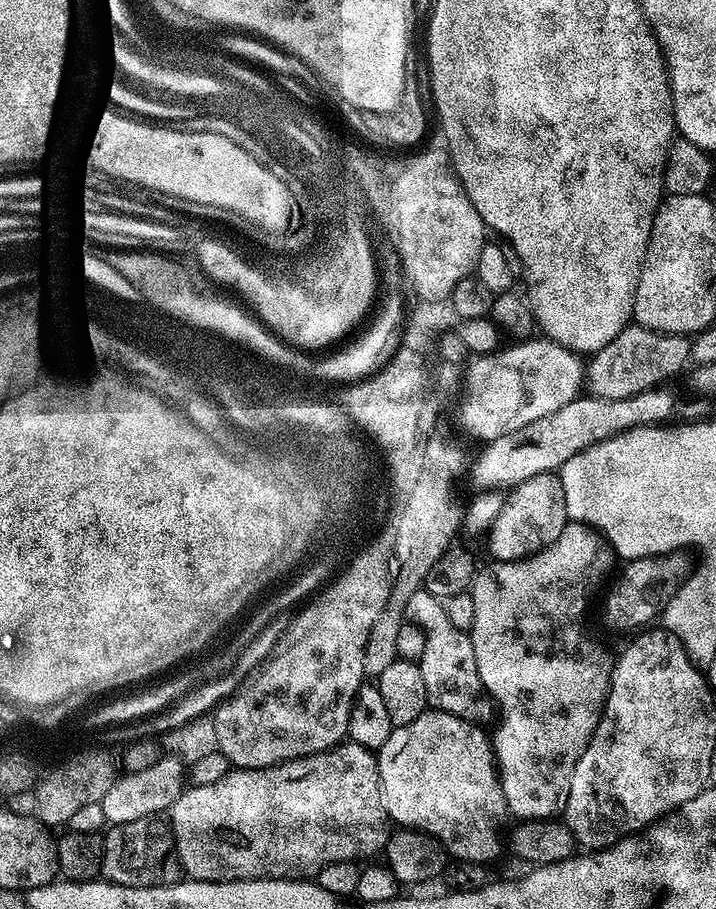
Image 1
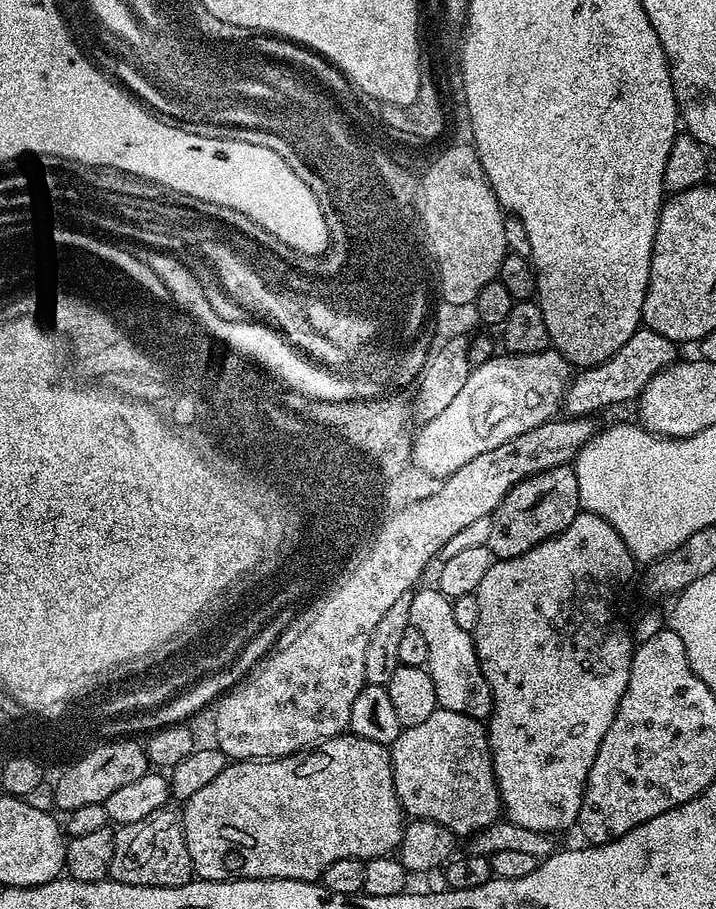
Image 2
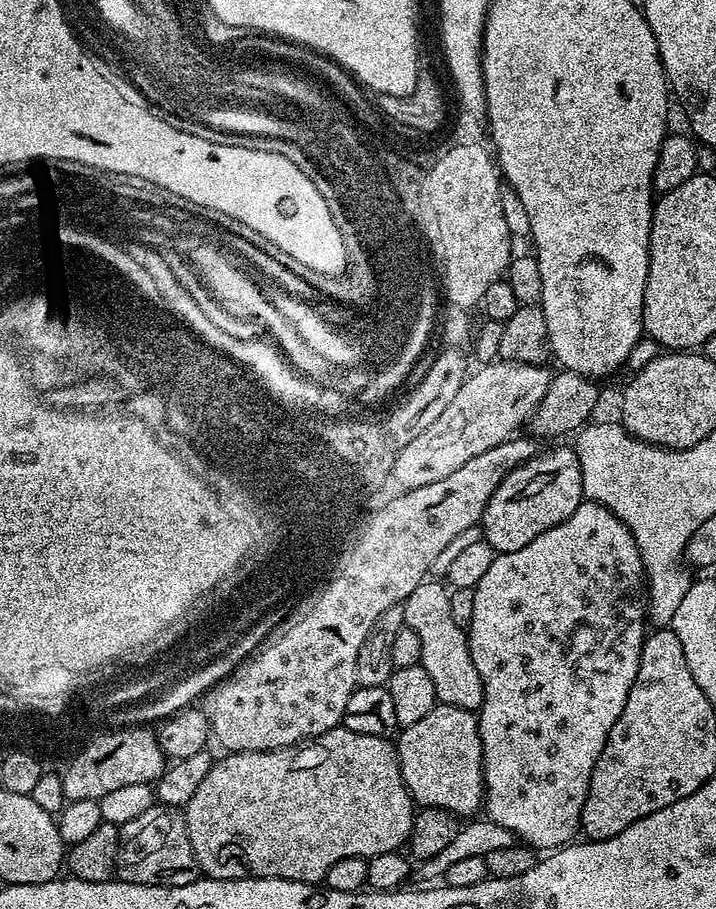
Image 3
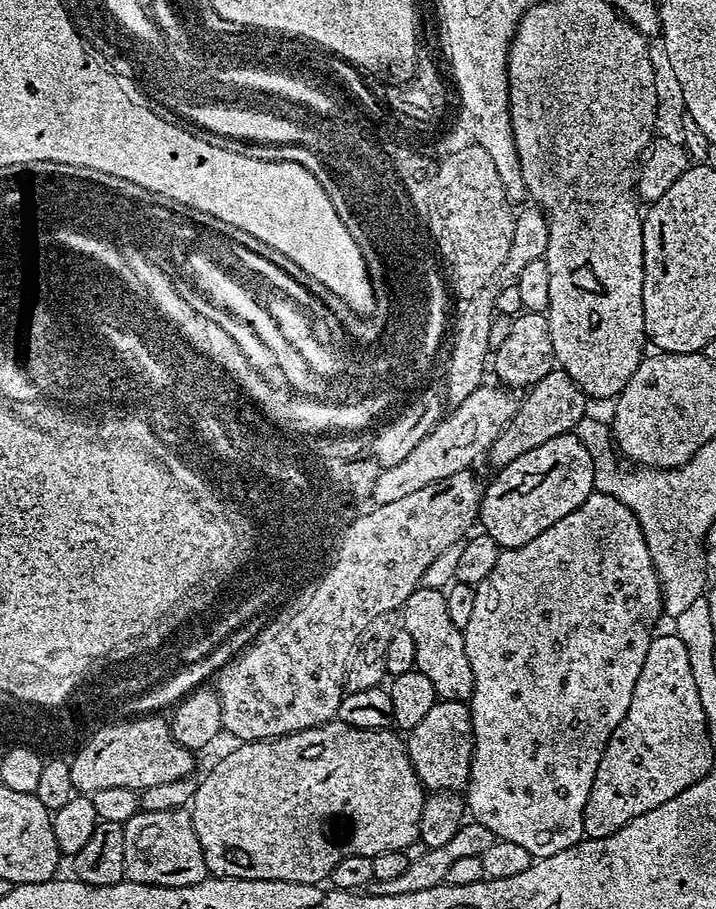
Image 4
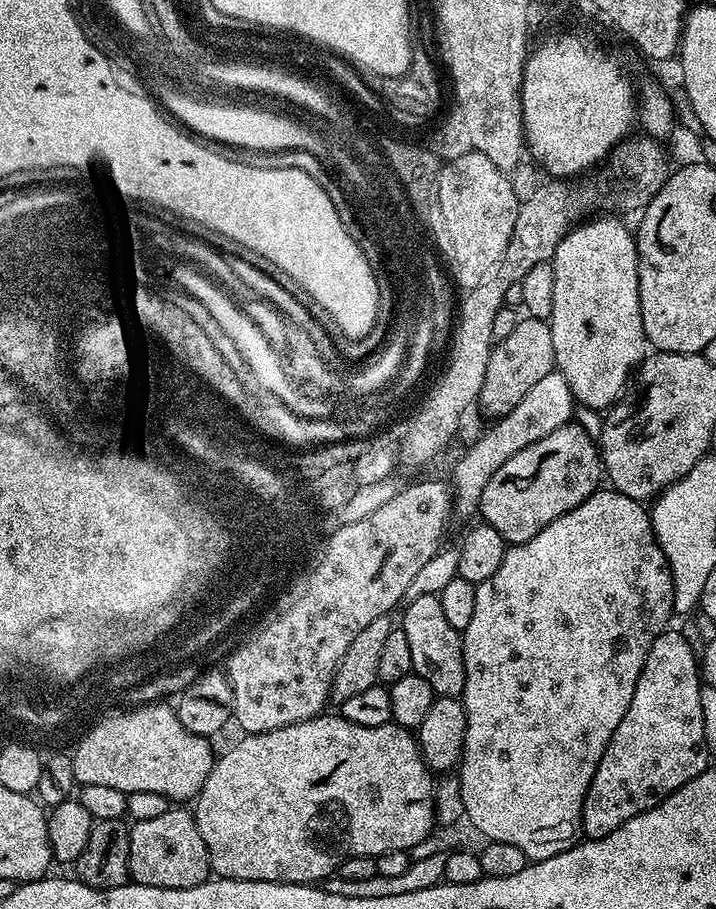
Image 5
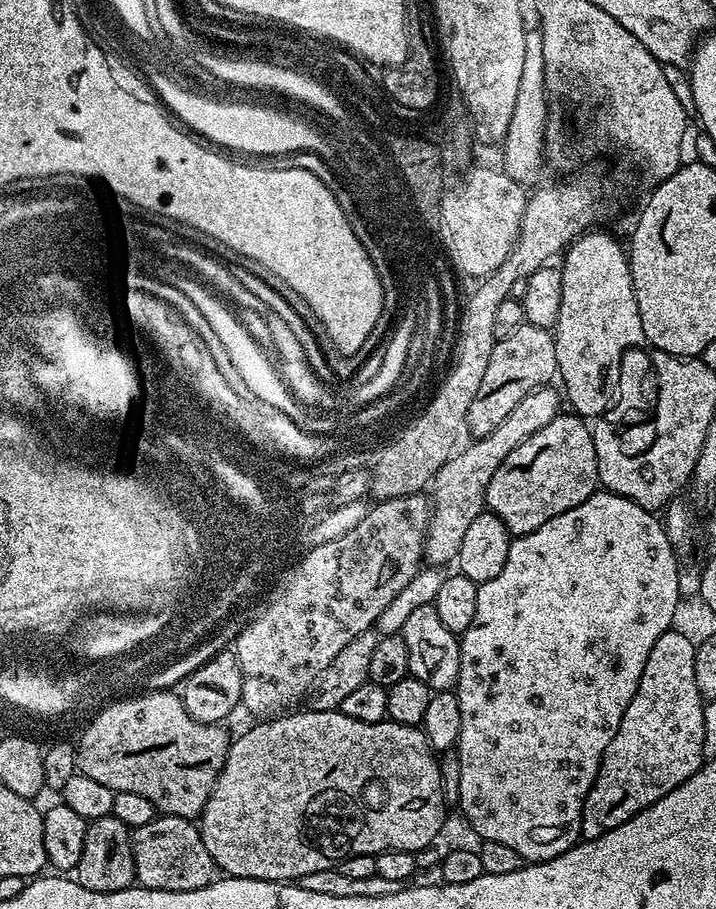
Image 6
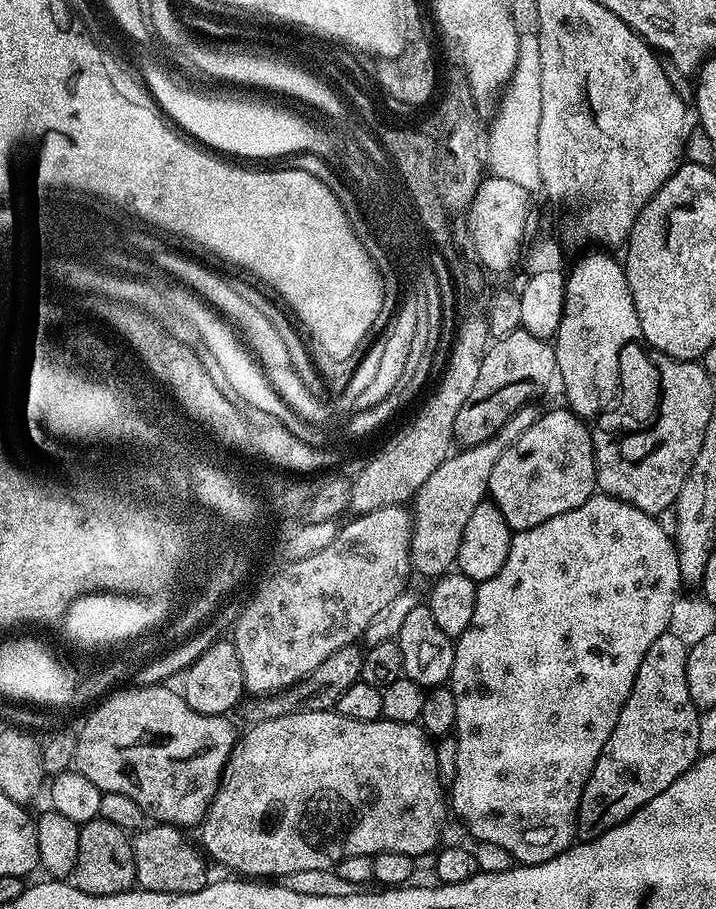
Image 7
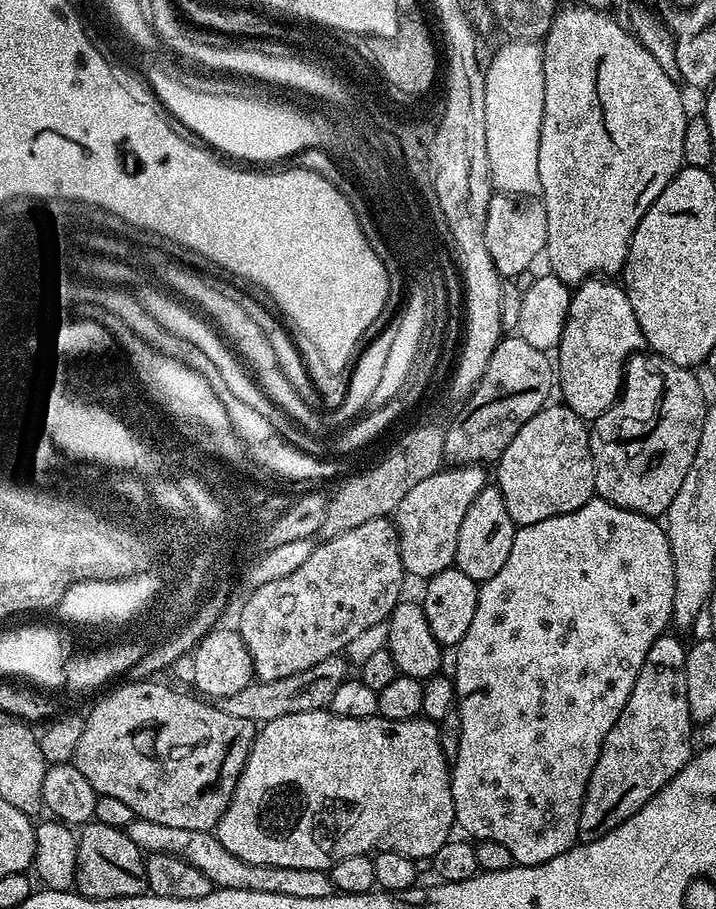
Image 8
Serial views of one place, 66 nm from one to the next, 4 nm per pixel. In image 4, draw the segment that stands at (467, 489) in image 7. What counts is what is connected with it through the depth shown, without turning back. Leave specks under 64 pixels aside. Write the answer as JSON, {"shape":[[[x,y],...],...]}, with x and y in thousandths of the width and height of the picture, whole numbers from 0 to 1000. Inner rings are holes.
{"shape":[[[777,403],[750,422],[736,428],[733,440],[725,441],[718,460],[690,482],[682,492],[679,506],[689,510],[689,516],[704,515],[718,504],[729,504],[735,495],[746,495],[746,491],[757,491],[757,486],[768,486],[768,482],[779,482],[785,477],[799,475],[804,465],[818,457],[818,437],[813,428],[791,411],[786,405]]]}

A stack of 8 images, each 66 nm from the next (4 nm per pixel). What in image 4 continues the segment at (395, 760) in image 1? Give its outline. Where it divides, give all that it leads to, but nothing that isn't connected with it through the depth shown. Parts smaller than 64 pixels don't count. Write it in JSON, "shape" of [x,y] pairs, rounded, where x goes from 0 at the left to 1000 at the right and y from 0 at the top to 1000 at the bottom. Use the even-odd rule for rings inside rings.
{"shape":[[[610,769],[599,783],[568,806],[570,833],[598,871],[642,871],[654,866],[659,842],[659,780],[645,770]]]}

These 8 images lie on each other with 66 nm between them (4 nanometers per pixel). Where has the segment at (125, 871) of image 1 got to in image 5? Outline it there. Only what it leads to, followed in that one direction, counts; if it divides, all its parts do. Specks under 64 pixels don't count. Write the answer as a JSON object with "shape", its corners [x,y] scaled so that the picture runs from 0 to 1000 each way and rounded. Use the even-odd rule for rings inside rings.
{"shape":[[[240,887],[222,900],[189,904],[180,910],[182,948],[179,963],[205,977],[242,977],[260,979],[288,971],[293,966],[293,952],[288,926],[277,917],[272,897],[257,887]]]}

